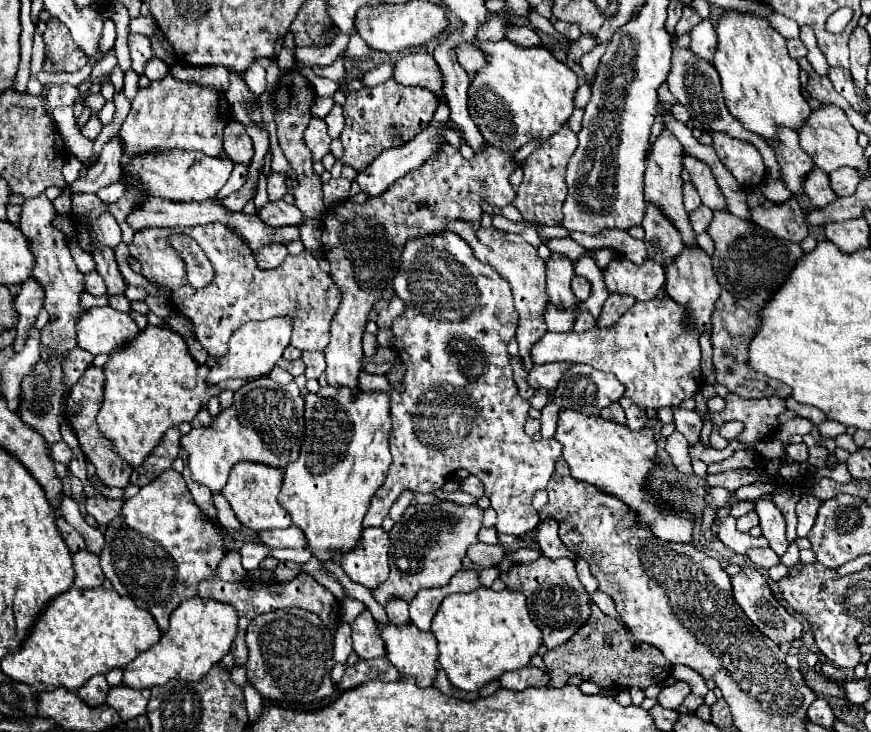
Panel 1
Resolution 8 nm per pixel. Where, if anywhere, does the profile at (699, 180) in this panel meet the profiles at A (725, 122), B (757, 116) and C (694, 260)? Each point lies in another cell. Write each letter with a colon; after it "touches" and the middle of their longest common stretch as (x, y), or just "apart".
A: apart
B: apart
C: apart

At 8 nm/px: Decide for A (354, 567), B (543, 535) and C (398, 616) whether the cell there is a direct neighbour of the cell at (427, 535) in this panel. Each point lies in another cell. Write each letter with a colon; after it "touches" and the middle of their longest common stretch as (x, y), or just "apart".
A: touches (388, 562)
B: apart
C: touches (396, 597)

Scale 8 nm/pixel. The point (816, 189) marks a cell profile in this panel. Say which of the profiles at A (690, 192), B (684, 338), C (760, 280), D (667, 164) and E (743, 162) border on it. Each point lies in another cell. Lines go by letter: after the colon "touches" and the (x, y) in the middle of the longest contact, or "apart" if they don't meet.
A: apart
B: apart
C: apart
D: apart
E: apart

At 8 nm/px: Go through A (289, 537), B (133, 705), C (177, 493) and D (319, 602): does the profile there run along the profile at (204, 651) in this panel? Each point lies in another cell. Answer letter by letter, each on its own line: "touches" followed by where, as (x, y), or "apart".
A: apart
B: touches (135, 688)
C: touches (173, 612)
D: touches (229, 605)

